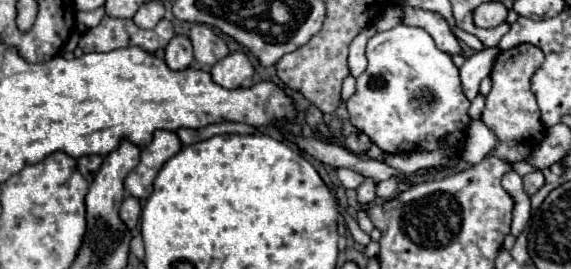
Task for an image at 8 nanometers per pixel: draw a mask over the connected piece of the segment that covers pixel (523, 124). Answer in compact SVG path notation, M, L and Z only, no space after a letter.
M520 44L516 48L504 50L498 54L494 68L492 68L492 90L486 96L486 108L482 112L482 122L498 136L500 144L494 148L494 156L508 160L508 162L520 162L524 156L534 152L538 144L542 142L546 128L540 122L540 110L536 104L536 96L530 88L530 80L534 72L542 66L544 54L540 48L532 44Z

